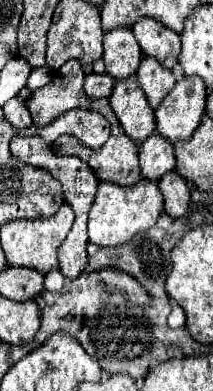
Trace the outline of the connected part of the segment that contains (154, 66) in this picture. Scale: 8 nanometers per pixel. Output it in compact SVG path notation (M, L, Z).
M145 56L137 70L137 80L141 90L145 92L151 108L157 108L161 100L171 92L175 86L175 76L171 70L163 68L157 60L151 60L151 56Z

